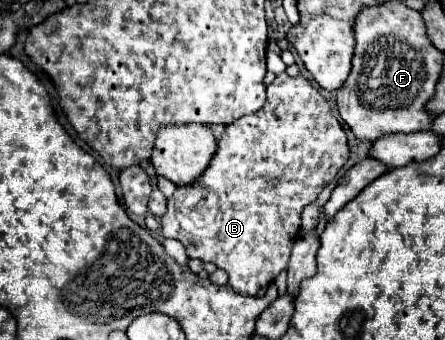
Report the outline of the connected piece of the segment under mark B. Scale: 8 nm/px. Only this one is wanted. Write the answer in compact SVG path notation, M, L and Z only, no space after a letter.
M282 72L266 92L266 104L256 114L248 114L226 126L208 170L192 186L176 188L168 200L168 212L160 220L164 238L182 242L190 258L214 262L230 276L230 286L244 296L256 296L256 292L286 270L290 250L300 232L302 208L318 198L348 160L344 128L334 118L330 104L318 88L304 76L292 78Z

